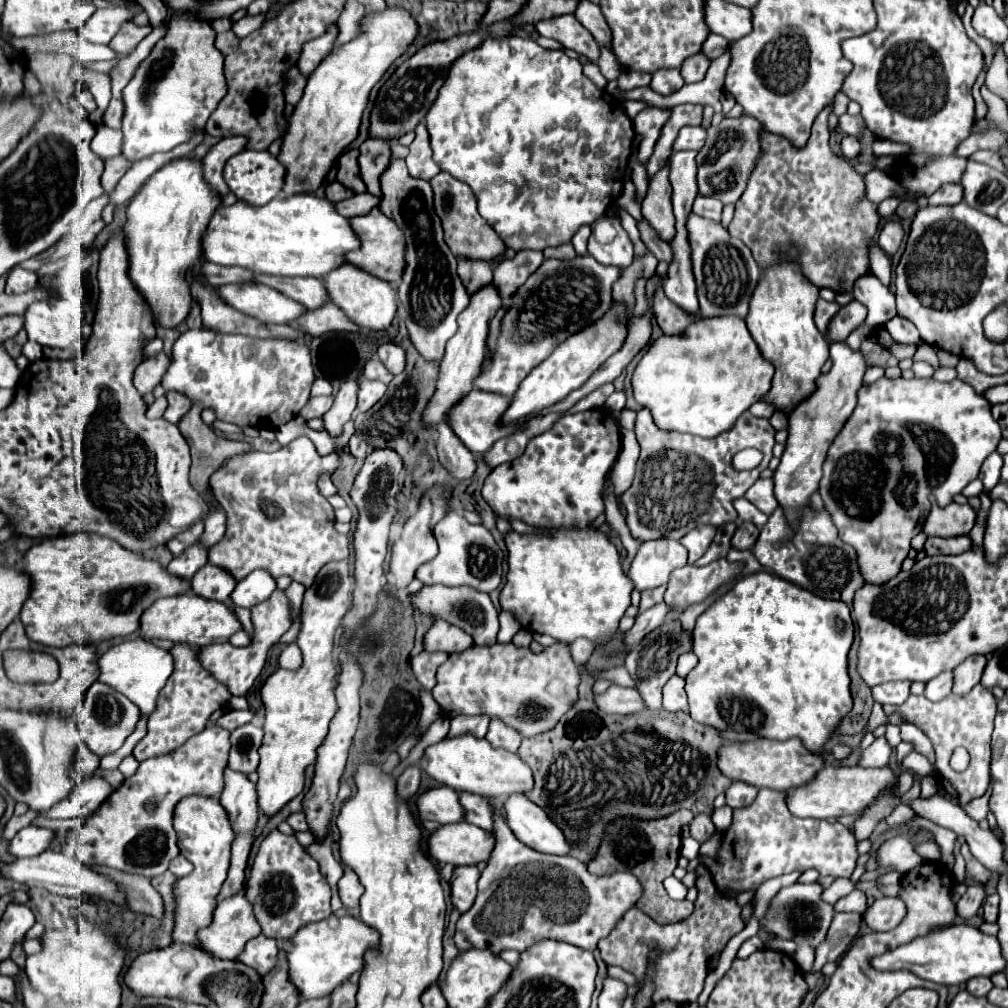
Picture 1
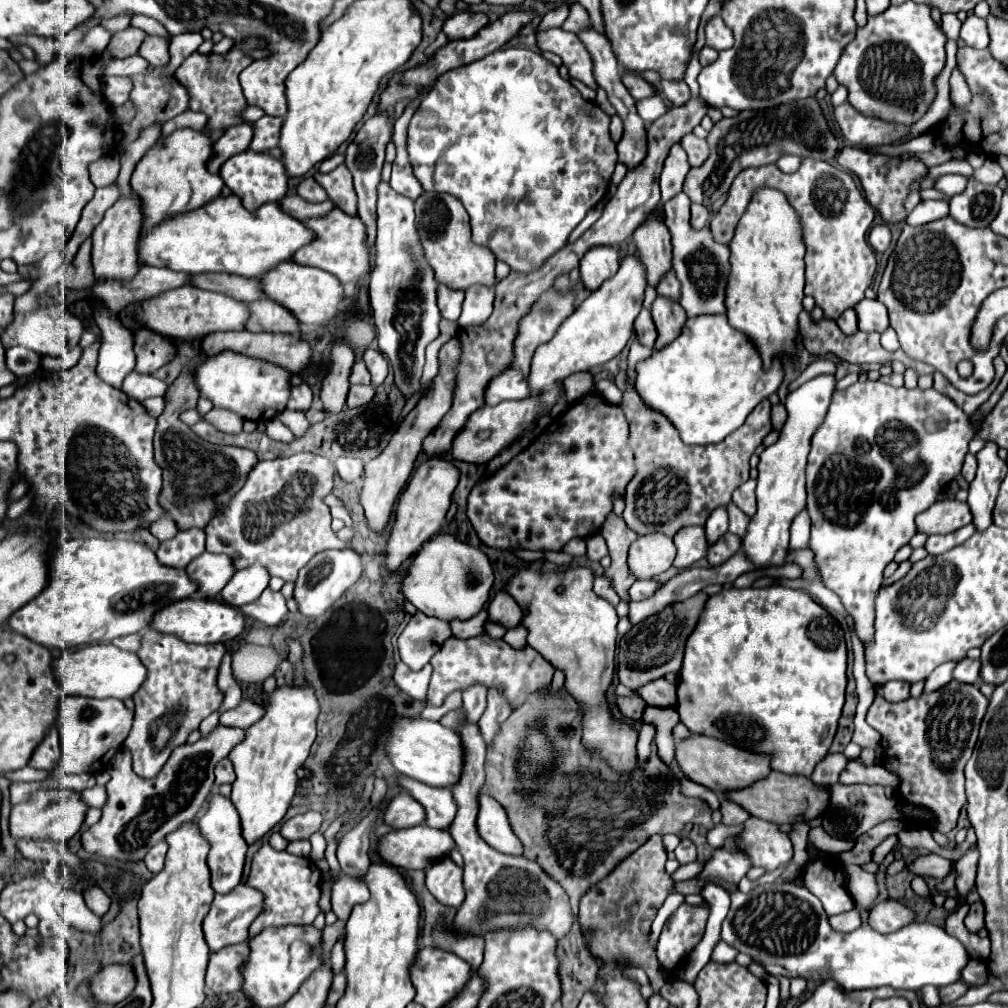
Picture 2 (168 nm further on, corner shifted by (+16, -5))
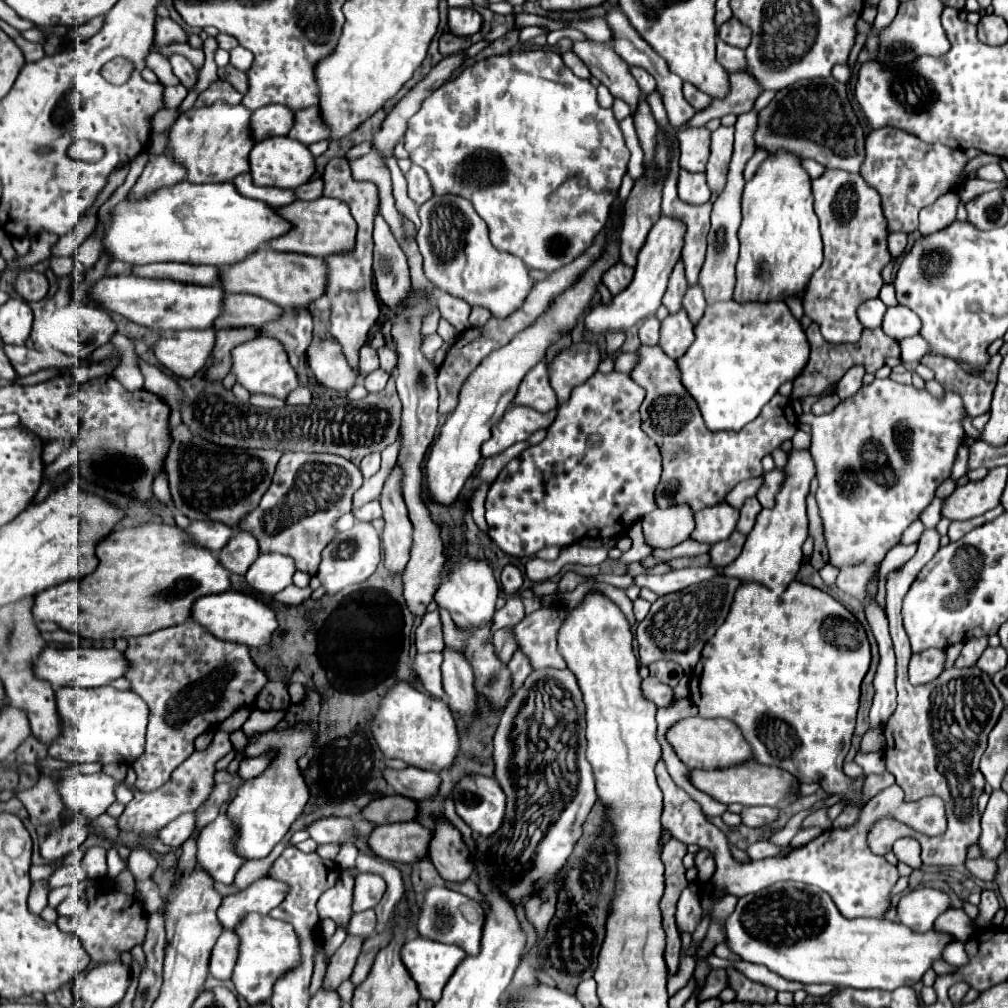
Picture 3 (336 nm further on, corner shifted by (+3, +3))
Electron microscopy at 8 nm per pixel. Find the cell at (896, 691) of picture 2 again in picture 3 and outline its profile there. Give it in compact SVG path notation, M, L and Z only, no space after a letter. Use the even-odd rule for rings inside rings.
M927 649L923 653L915 653L909 661L909 681L913 685L923 685L933 681L943 671L945 651Z

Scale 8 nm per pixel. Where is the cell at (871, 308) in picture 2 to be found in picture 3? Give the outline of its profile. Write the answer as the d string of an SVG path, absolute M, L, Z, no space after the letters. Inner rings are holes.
M895 305L895 307L887 309L881 327L889 337L901 341L901 339L905 339L909 335L915 335L919 331L921 323L919 323L919 317L909 307Z

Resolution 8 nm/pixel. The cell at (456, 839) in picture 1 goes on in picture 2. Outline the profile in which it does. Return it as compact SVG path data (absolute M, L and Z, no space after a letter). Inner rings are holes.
M428 825L390 831L376 843L378 857L398 869L426 869L452 849L452 835Z

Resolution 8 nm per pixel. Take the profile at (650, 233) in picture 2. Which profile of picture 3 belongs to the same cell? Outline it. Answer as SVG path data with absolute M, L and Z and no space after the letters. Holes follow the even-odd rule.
M679 259L671 271L669 285L667 285L667 291L663 295L663 305L669 309L669 313L675 313L681 309L681 299L683 299L685 289L687 289L685 267L683 267L683 259Z

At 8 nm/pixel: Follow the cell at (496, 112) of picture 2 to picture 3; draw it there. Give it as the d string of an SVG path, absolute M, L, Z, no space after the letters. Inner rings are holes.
M547 49L501 53L501 55L493 55L493 57L487 57L487 59L479 59L473 65L461 69L459 75L455 75L451 81L443 83L437 91L433 91L423 101L421 109L409 119L409 127L407 127L407 133L403 137L403 143L405 143L405 149L409 151L409 159L427 171L427 175L431 179L431 185L433 185L433 191L437 195L453 193L453 195L461 195L461 197L469 199L473 203L475 211L479 213L479 217L487 223L491 243L499 251L509 251L511 255L517 255L529 269L541 269L545 273L551 273L551 271L571 263L579 253L583 253L593 243L593 237L607 223L611 203L617 197L617 191L619 191L621 179L623 179L623 175L627 171L627 161L629 161L629 149L625 145L619 123L617 123L611 109L601 109L599 107L597 89L587 79L577 77L563 63L559 53L547 51Z

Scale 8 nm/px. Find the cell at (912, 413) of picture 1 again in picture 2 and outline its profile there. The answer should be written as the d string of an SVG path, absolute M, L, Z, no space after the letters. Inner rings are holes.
M858 381L834 393L830 409L810 441L806 509L812 517L812 535L808 547L814 551L822 585L840 597L854 619L854 633L862 645L874 641L874 599L882 585L884 567L916 535L914 517L928 509L938 493L960 473L972 437L970 417L936 389L896 389L880 381Z

